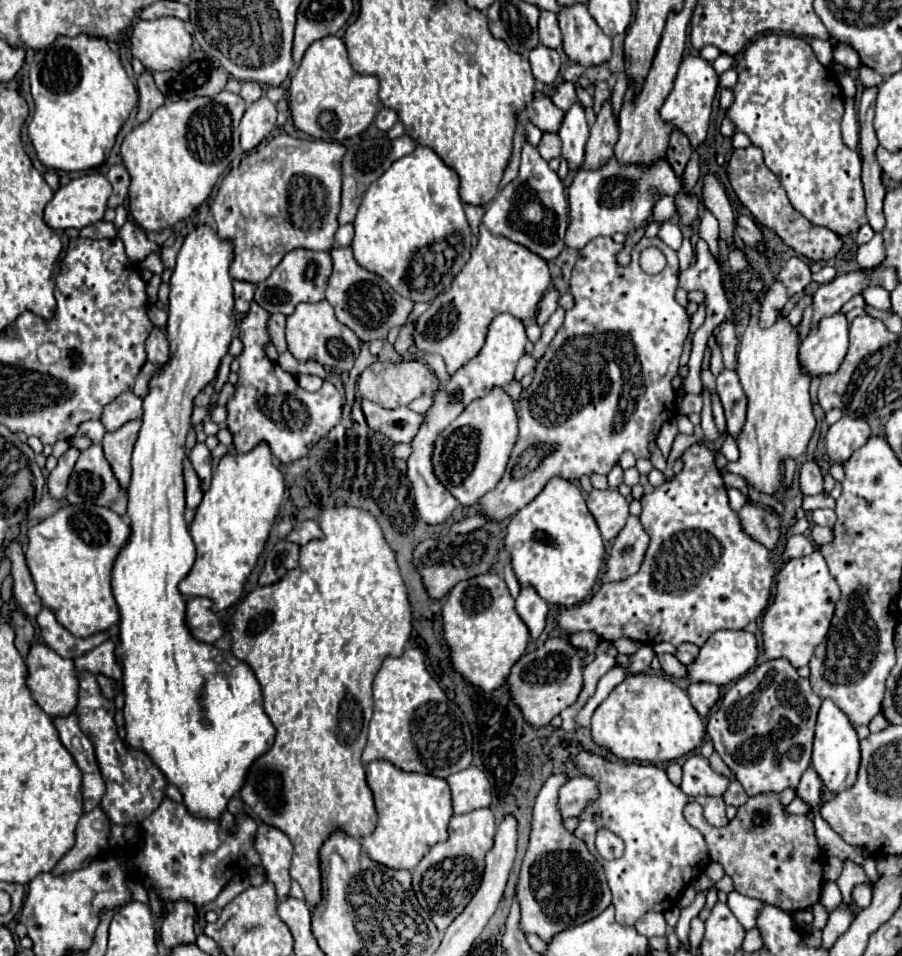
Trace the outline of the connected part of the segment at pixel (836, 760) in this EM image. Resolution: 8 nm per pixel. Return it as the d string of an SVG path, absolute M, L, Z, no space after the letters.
M825 699L819 709L817 729L815 729L815 743L813 743L813 767L819 773L823 785L831 793L839 793L849 789L857 779L857 769L861 763L861 749L855 727L849 723L849 717L831 701Z

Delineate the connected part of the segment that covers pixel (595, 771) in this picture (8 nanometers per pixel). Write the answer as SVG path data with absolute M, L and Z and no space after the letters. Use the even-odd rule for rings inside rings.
M589 751L577 755L577 765L581 765L583 775L599 781L599 799L579 815L575 835L585 841L589 851L605 869L617 921L621 925L635 925L635 921L649 911L665 913L677 905L683 889L697 879L711 861L703 835L685 821L683 807L689 801L697 801L703 807L705 819L713 827L723 827L729 823L725 817L723 797L687 797L667 779L665 769L657 765L627 763L619 759L605 761ZM595 813L599 813L599 817L595 817ZM599 827L611 829L625 841L625 853L621 859L605 861L597 853L595 833Z

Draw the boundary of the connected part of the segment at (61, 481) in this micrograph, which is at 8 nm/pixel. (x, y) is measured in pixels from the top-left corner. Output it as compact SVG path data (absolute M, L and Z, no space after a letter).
M69 447L65 451L65 455L59 457L57 467L47 477L47 489L49 489L49 495L53 499L63 499L65 489L67 489L67 481L69 481L69 475L71 475L73 467L75 467L77 457L79 457L79 451L75 447Z

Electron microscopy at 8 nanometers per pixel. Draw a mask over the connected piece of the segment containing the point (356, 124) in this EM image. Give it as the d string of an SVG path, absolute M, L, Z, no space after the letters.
M331 35L309 45L289 85L289 109L293 105L293 123L303 133L323 141L343 141L363 133L371 125L381 109L377 93L377 77L355 73L347 59L343 39Z

